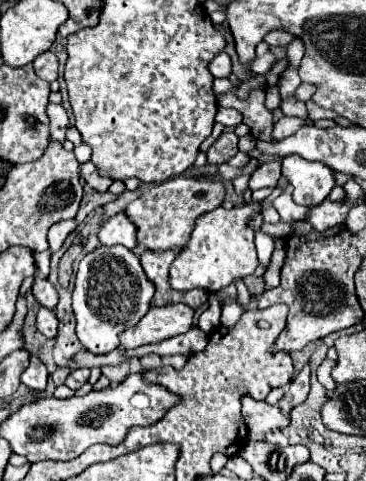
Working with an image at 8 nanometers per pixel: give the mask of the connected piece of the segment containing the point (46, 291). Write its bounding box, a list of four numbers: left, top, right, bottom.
[31,277,57,311]

